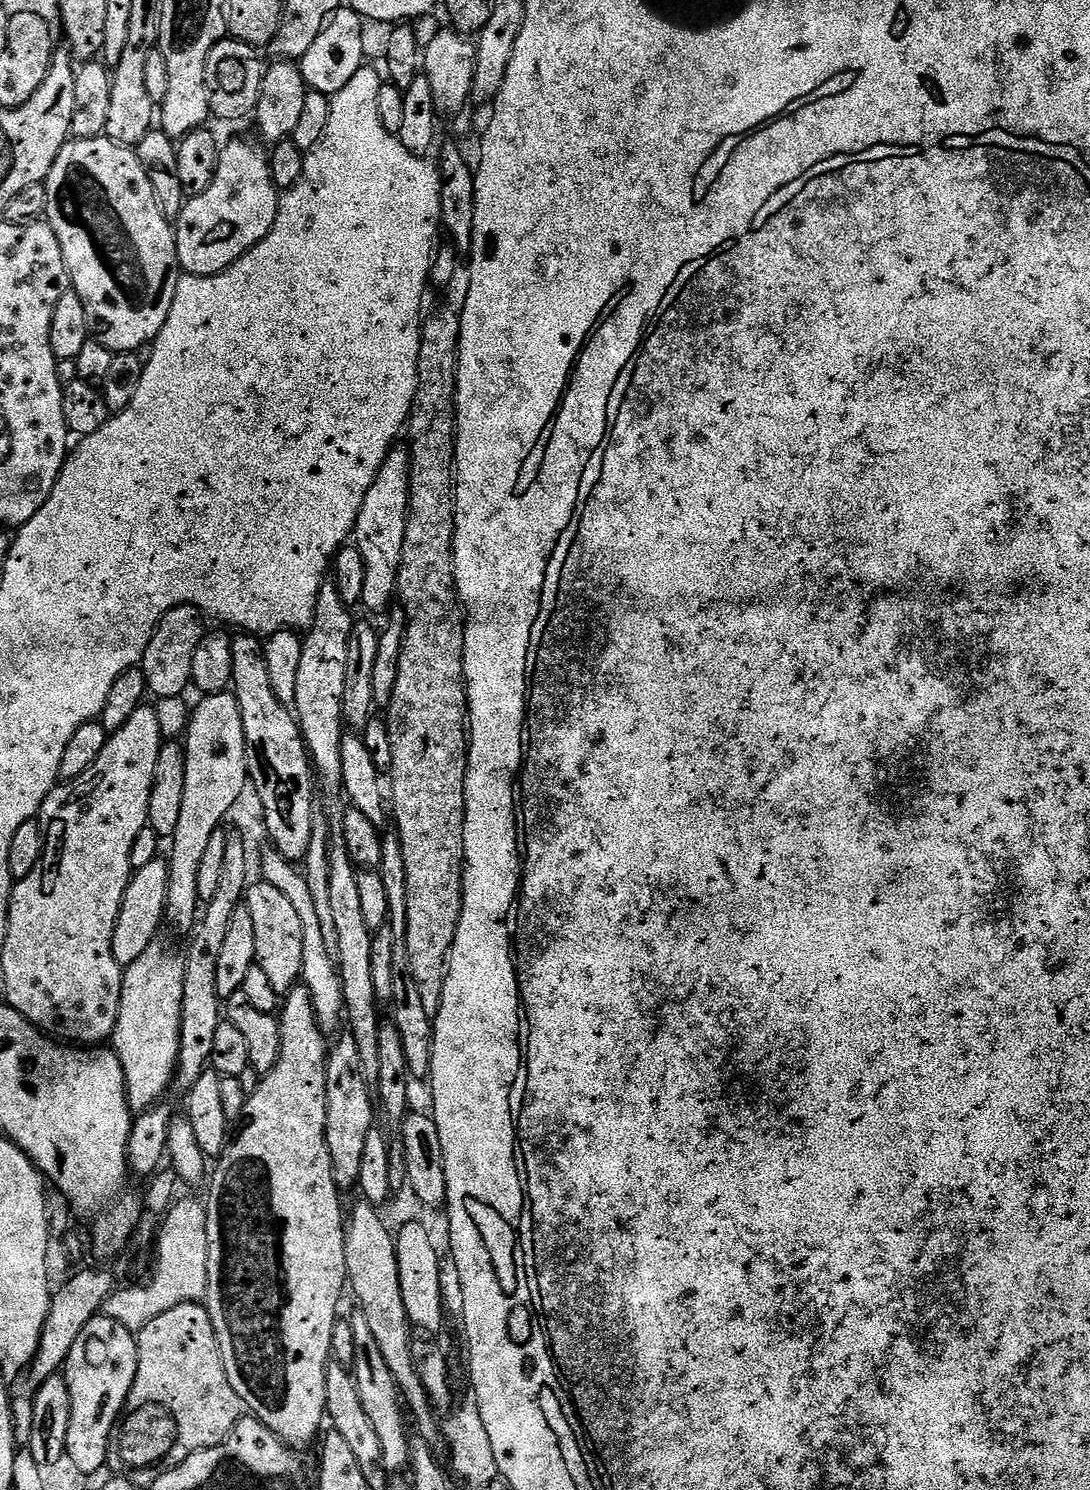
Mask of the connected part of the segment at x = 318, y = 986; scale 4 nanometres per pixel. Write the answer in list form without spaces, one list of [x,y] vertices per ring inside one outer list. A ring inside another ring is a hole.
[[[268,850],[264,856],[262,880],[263,883],[272,884],[278,890],[282,890],[282,894],[286,894],[286,898],[290,898],[290,902],[298,910],[298,918],[302,922],[302,987],[310,994],[310,1002],[314,1006],[314,1014],[318,1018],[320,1029],[326,1034],[332,1034],[345,1019],[342,982],[329,937],[326,935],[326,920],[322,915],[321,905],[320,908],[316,905],[316,896],[312,893],[307,878],[296,868],[299,867],[293,861],[287,860],[281,852]]]

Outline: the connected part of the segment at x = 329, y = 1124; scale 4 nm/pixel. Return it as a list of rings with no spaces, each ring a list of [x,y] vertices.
[[[351,1034],[337,1035],[328,1053],[326,1070],[326,1146],[330,1150],[330,1162],[334,1170],[334,1182],[341,1193],[355,1189],[358,1174],[362,1170],[362,1154],[366,1147],[366,1134],[374,1126],[374,1092],[364,1071],[362,1058],[358,1058],[358,1042]]]

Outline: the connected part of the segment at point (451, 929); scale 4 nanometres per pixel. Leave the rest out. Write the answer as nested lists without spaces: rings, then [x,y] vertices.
[[[453,310],[453,312],[436,312],[427,317],[424,322],[424,328],[420,332],[420,353],[418,354],[418,386],[416,387],[416,397],[412,403],[412,414],[408,418],[406,425],[406,440],[410,445],[410,451],[412,453],[412,473],[410,474],[410,506],[408,507],[408,521],[406,522],[406,542],[402,546],[402,566],[400,567],[400,573],[396,579],[396,591],[398,593],[398,604],[404,614],[406,621],[406,627],[404,629],[404,645],[402,646],[402,654],[400,655],[400,665],[398,666],[398,686],[394,686],[394,694],[392,695],[392,701],[388,704],[386,709],[386,715],[388,715],[388,748],[392,751],[392,788],[390,784],[390,816],[394,821],[394,830],[400,835],[400,845],[402,846],[402,858],[406,858],[406,920],[408,922],[408,929],[406,930],[406,944],[409,950],[409,960],[411,966],[413,966],[414,979],[418,984],[419,997],[422,998],[423,1009],[426,1010],[426,1014],[435,1018],[438,1014],[438,1010],[442,1006],[442,990],[444,989],[444,983],[448,977],[448,958],[452,955],[452,947],[454,946],[454,938],[456,937],[456,931],[458,930],[458,922],[460,921],[460,915],[464,909],[464,811],[466,810],[466,798],[464,797],[464,783],[466,782],[466,774],[468,773],[468,742],[470,739],[470,728],[466,723],[468,720],[468,690],[461,687],[461,675],[460,675],[460,649],[461,649],[461,634],[460,629],[460,618],[457,616],[458,610],[461,607],[461,599],[456,595],[456,579],[454,578],[454,566],[452,565],[452,543],[454,542],[454,534],[456,533],[456,505],[454,503],[454,469],[456,466],[456,363],[458,362],[458,354],[460,353],[460,314],[459,311]]]

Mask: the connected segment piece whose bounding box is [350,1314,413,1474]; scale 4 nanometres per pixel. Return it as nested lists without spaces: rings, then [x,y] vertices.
[[[359,1314],[353,1316],[350,1323],[354,1330],[354,1362],[350,1371],[356,1379],[362,1406],[370,1417],[374,1431],[378,1433],[378,1443],[382,1446],[382,1462],[389,1473],[396,1474],[399,1468],[407,1469],[412,1463],[413,1437],[408,1436],[410,1424],[406,1419],[406,1408],[402,1403],[400,1388],[394,1382],[394,1374],[390,1374],[390,1366],[386,1366],[386,1358],[382,1358],[382,1349],[378,1347],[366,1318]]]

